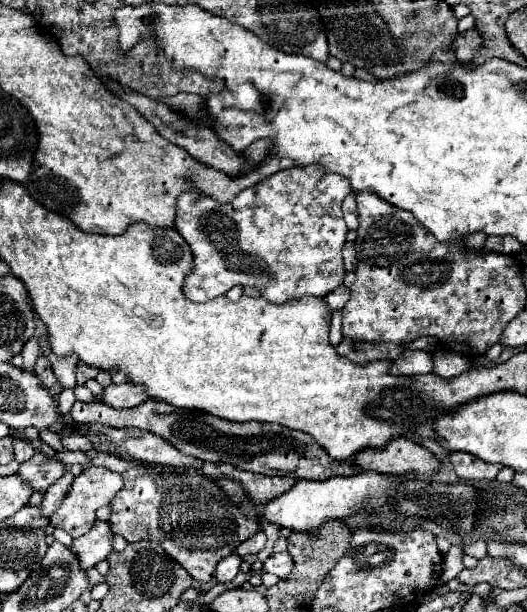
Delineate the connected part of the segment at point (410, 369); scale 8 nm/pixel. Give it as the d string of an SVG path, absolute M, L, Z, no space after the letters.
M405 350L391 366L391 374L425 374L433 370L433 356L425 350Z

